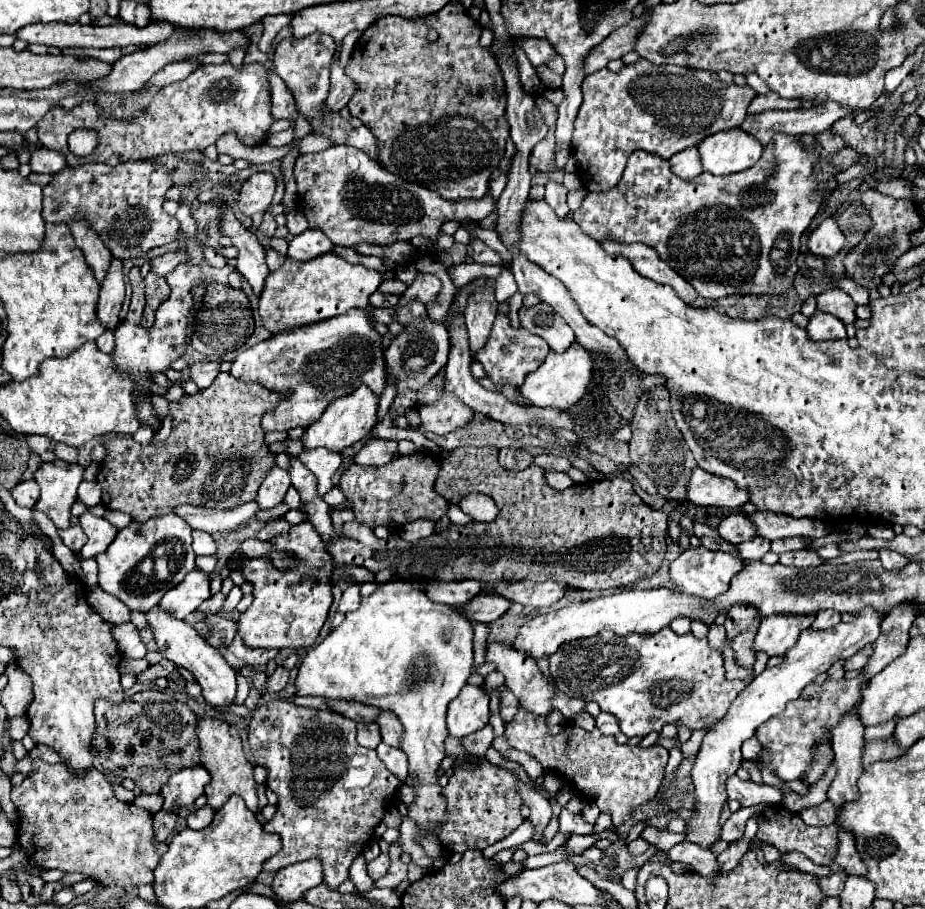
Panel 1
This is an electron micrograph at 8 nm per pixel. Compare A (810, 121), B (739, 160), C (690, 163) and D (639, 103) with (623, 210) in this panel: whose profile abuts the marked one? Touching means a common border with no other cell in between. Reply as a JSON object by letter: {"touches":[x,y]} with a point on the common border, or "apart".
{"A":{"touches":[779,133]},"B":{"touches":[737,171]},"C":{"touches":[678,176]},"D":{"touches":[627,161]}}

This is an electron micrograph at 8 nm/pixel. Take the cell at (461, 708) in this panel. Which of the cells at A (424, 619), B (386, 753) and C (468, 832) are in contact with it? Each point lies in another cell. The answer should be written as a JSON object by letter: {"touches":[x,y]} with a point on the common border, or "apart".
{"A":{"touches":[447,708]},"B":"apart","C":{"touches":[454,736]}}

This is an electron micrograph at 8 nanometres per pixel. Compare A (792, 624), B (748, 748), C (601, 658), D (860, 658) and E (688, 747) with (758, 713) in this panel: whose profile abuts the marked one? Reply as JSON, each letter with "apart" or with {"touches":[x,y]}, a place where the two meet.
{"A":{"touches":[797,639]},"B":{"touches":[742,744]},"C":{"touches":[730,704]},"D":{"touches":[857,651]},"E":{"touches":[704,737]}}

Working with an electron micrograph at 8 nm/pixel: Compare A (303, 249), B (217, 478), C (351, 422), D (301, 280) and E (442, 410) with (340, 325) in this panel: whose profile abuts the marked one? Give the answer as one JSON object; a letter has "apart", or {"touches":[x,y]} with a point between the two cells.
{"A":"apart","B":{"touches":[266,389]},"C":{"touches":[343,397]},"D":{"touches":[319,321]},"E":"apart"}

